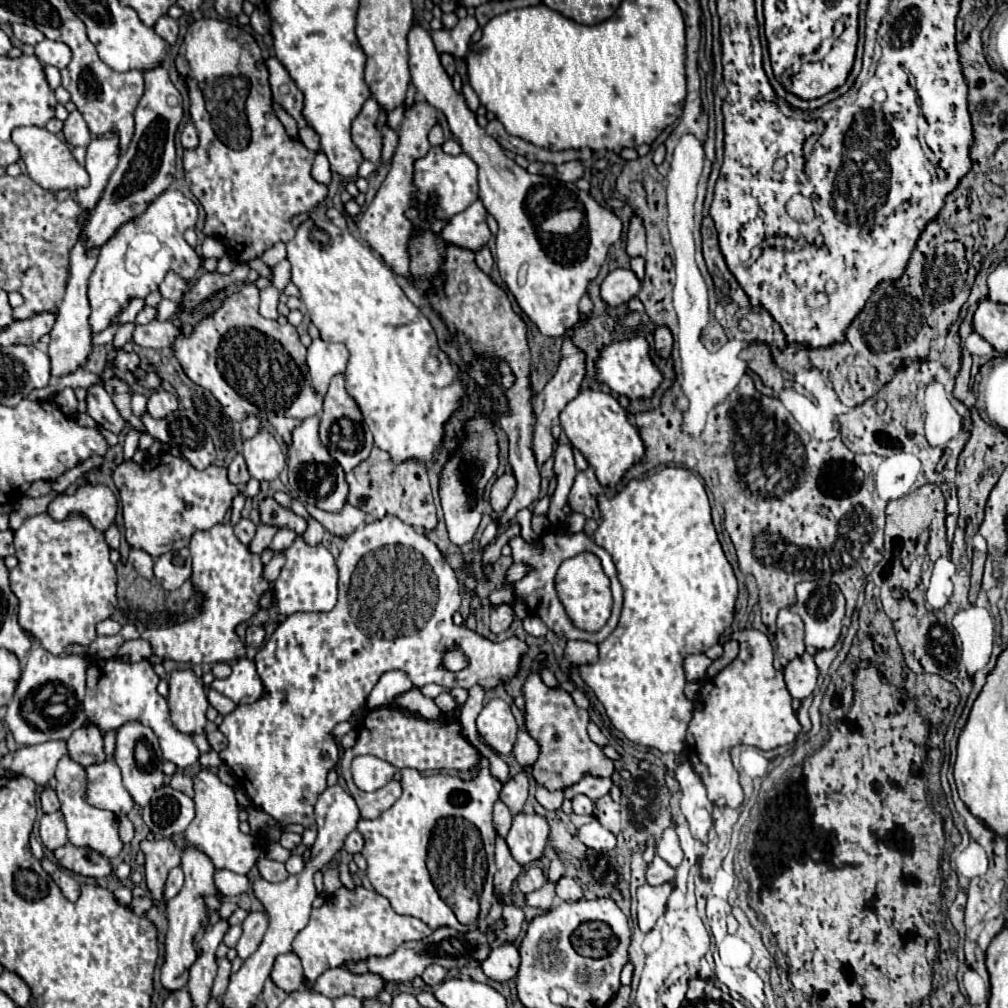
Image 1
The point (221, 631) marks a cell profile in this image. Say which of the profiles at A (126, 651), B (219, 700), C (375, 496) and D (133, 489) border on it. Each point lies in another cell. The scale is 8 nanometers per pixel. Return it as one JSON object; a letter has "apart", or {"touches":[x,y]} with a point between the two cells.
{"A":{"touches":[148,642]},"B":"apart","C":"apart","D":{"touches":[202,529]}}

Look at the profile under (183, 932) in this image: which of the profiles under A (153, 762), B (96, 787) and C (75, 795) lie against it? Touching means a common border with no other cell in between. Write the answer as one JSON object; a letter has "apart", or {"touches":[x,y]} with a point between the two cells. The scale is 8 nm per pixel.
{"A":"apart","B":"apart","C":"apart"}

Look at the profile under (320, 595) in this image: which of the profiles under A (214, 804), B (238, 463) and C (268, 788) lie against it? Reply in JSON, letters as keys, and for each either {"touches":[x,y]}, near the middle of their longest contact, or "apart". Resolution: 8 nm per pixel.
{"A":"apart","B":"apart","C":{"touches":[336,599]}}

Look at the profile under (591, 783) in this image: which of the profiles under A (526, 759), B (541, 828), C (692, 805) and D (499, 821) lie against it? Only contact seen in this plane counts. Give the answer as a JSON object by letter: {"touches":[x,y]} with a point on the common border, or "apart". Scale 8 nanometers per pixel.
{"A":"apart","B":"apart","C":"apart","D":"apart"}

